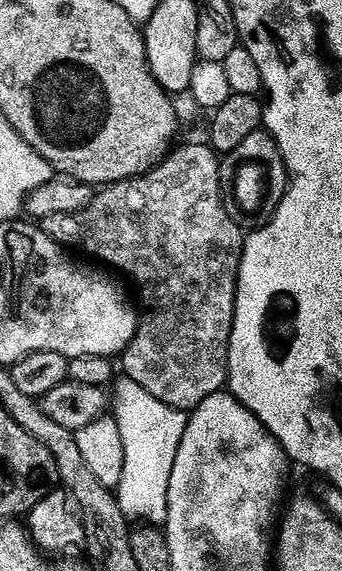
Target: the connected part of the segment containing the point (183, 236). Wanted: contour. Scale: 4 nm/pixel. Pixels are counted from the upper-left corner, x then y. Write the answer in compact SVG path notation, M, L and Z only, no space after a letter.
M203 140L202 142L187 142L184 146L178 146L176 145L162 161L152 166L150 170L146 170L144 174L136 174L133 178L113 182L110 186L96 189L85 208L81 208L77 212L53 212L53 216L38 219L37 224L60 246L64 248L76 246L79 250L87 249L93 257L104 258L108 262L108 264L106 263L108 267L116 266L117 269L124 270L135 281L135 286L139 289L139 298L143 301L143 310L141 306L133 340L129 340L129 344L123 349L122 373L126 377L132 378L137 384L141 384L141 388L145 388L145 392L149 392L149 396L157 396L157 400L161 400L161 404L169 404L178 410L190 412L197 404L201 404L201 400L205 400L205 396L224 389L227 381L229 336L231 335L231 325L235 322L235 289L239 275L239 257L243 251L245 234L240 223L233 221L229 212L225 212L225 204L219 187L219 158L215 150Z

